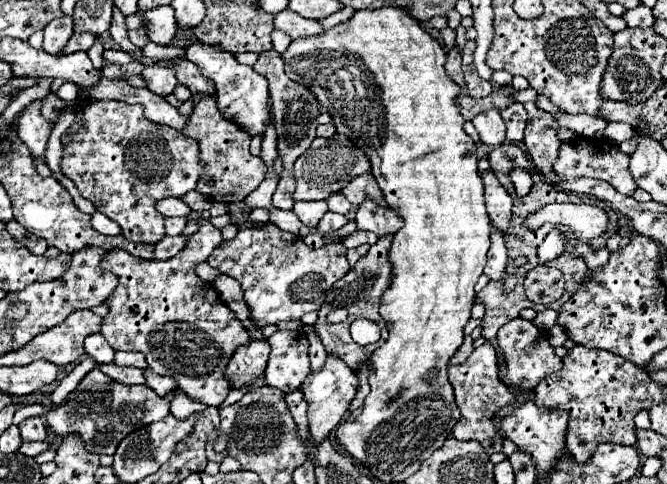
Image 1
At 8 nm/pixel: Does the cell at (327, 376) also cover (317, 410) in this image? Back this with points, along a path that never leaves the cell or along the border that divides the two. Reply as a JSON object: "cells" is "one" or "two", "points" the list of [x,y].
{"cells":"one","points":[[318,393]]}

